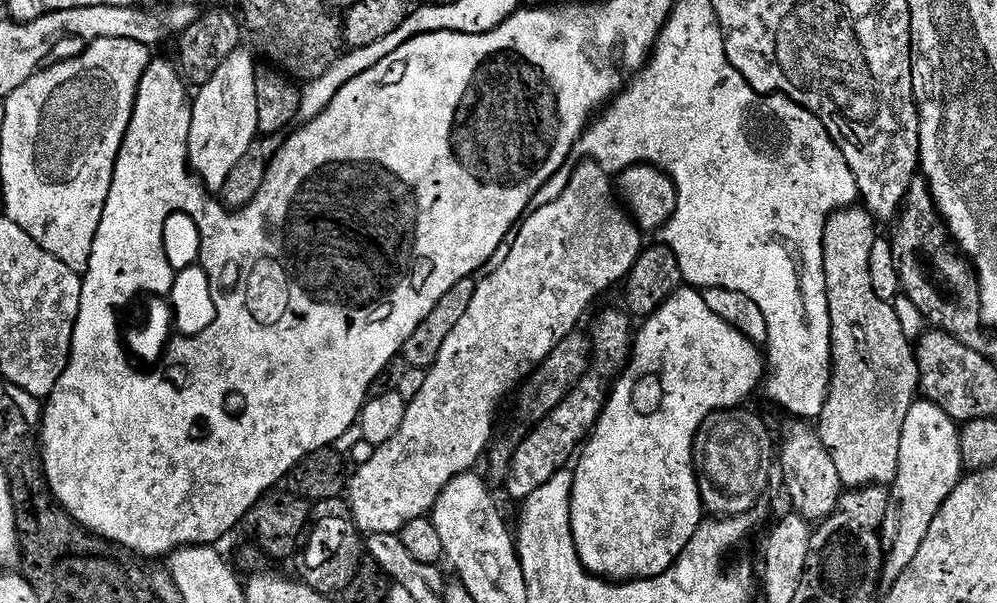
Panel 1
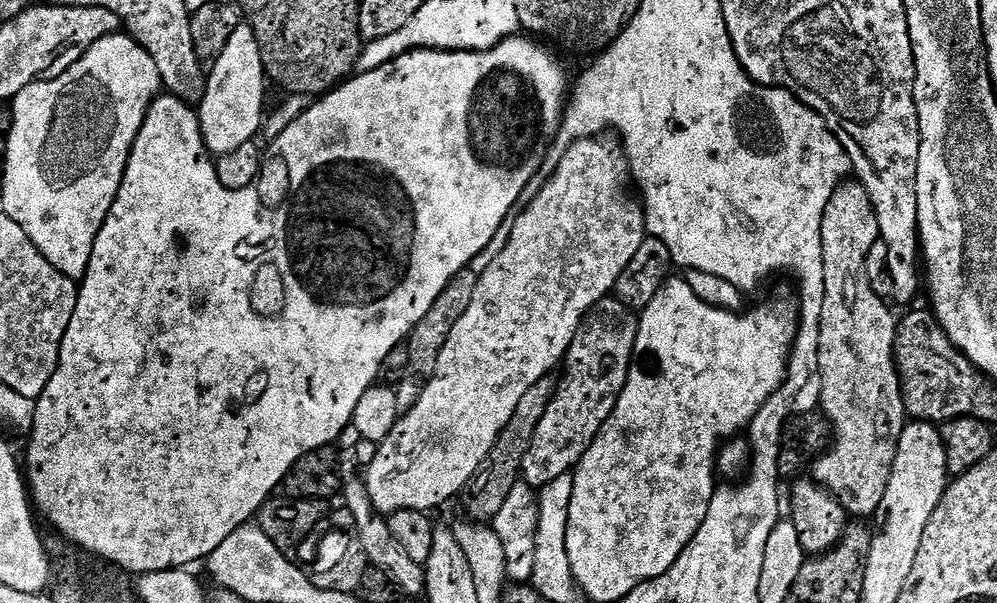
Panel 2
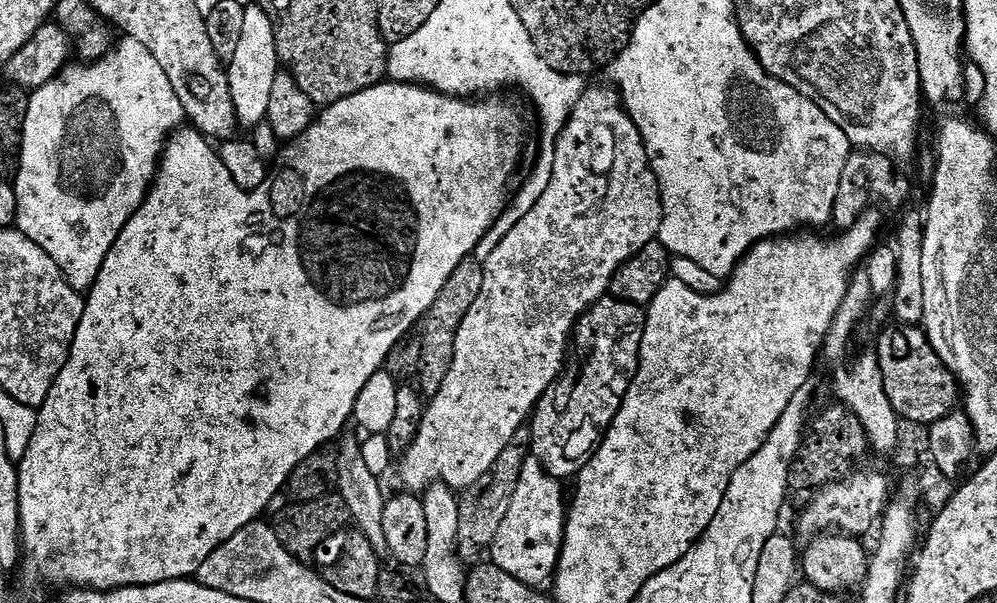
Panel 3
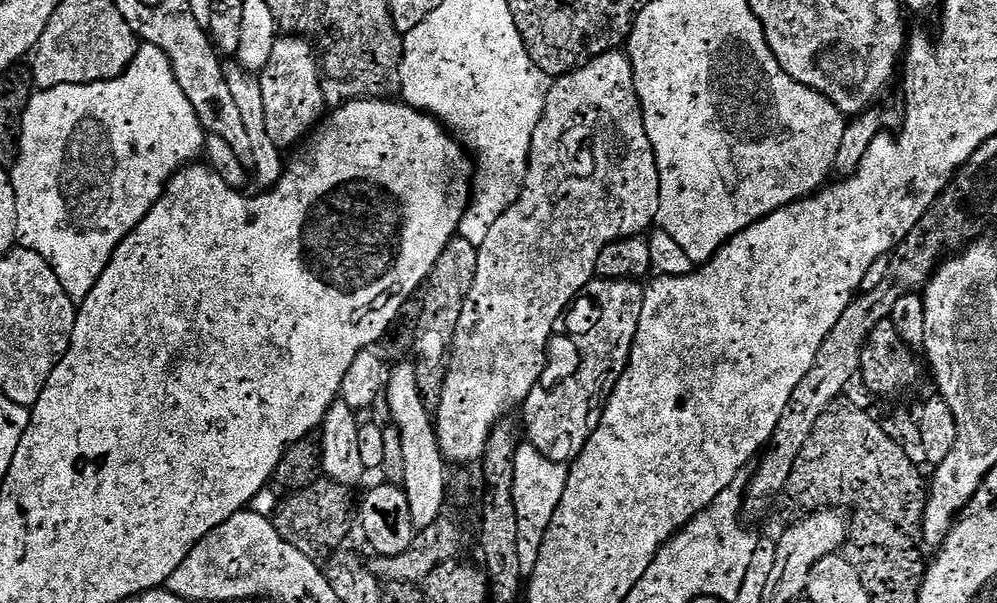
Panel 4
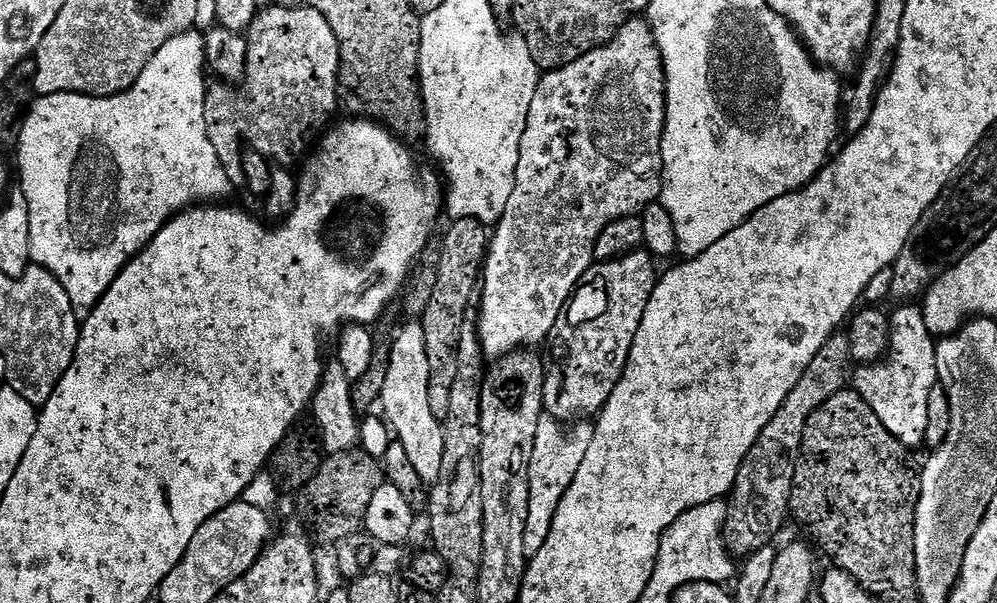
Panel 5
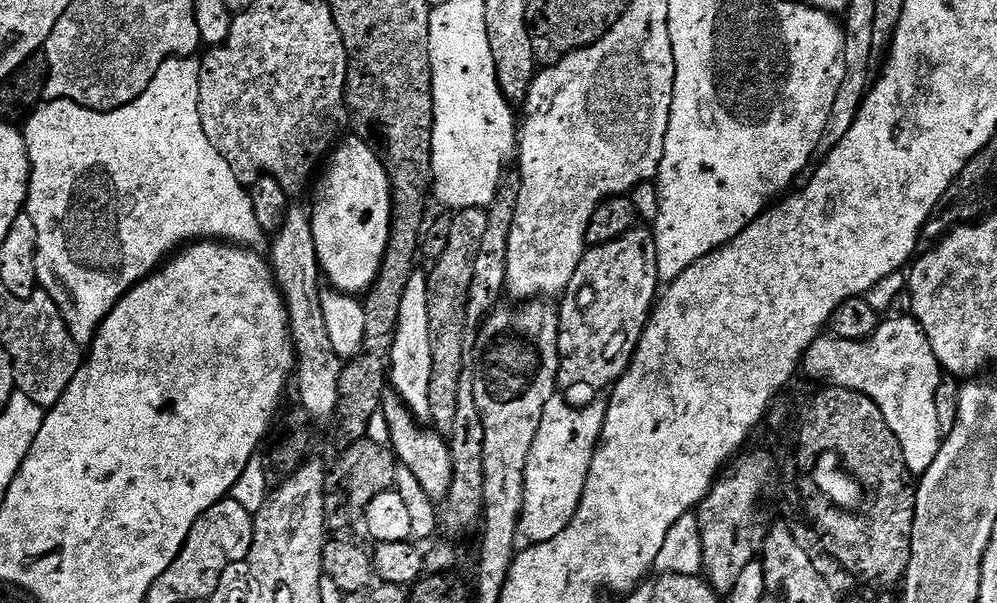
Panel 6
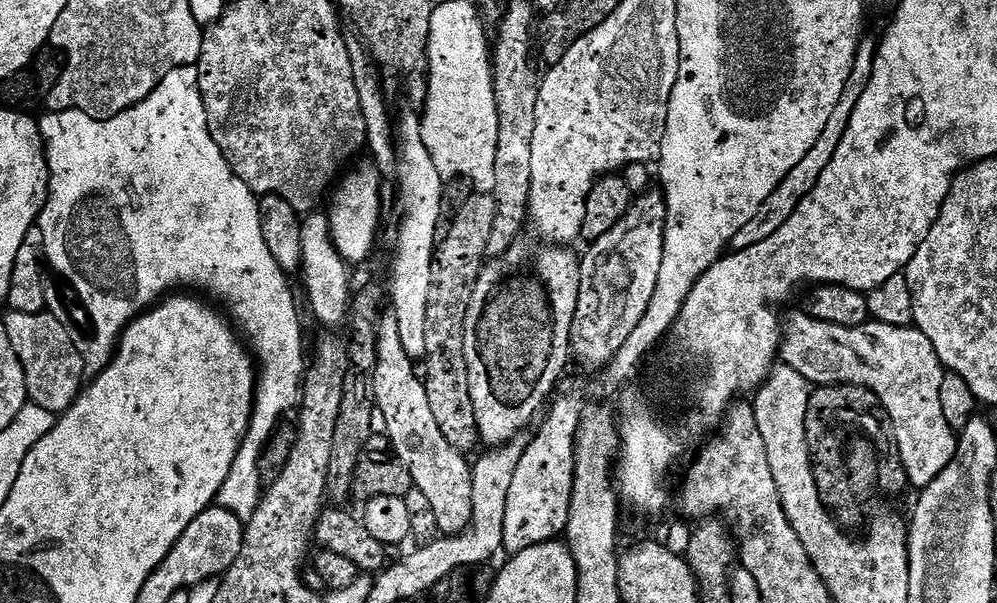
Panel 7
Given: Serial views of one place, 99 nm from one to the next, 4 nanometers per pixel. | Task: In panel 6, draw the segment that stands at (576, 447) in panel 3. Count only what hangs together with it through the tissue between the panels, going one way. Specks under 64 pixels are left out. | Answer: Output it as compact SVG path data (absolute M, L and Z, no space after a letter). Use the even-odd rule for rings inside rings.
M648 226L631 228L625 236L610 242L589 247L584 253L574 278L569 282L558 306L560 318L559 381L568 386L588 386L607 389L620 379L632 361L640 344L640 335L648 324L648 317L658 299L660 275L656 265L656 237Z

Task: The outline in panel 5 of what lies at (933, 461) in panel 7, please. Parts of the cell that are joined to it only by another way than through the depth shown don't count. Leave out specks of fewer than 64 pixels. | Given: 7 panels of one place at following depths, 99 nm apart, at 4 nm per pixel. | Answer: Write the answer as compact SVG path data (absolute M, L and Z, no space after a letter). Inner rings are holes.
M900 306L895 313L891 313L892 340L888 343L888 355L883 360L860 366L854 372L854 388L859 392L860 397L865 400L878 414L882 426L890 430L895 440L899 440L909 450L919 449L920 443L928 436L928 403L932 400L932 391L937 391L938 377L936 375L936 345L937 341L932 331L926 326L923 311L916 306Z

